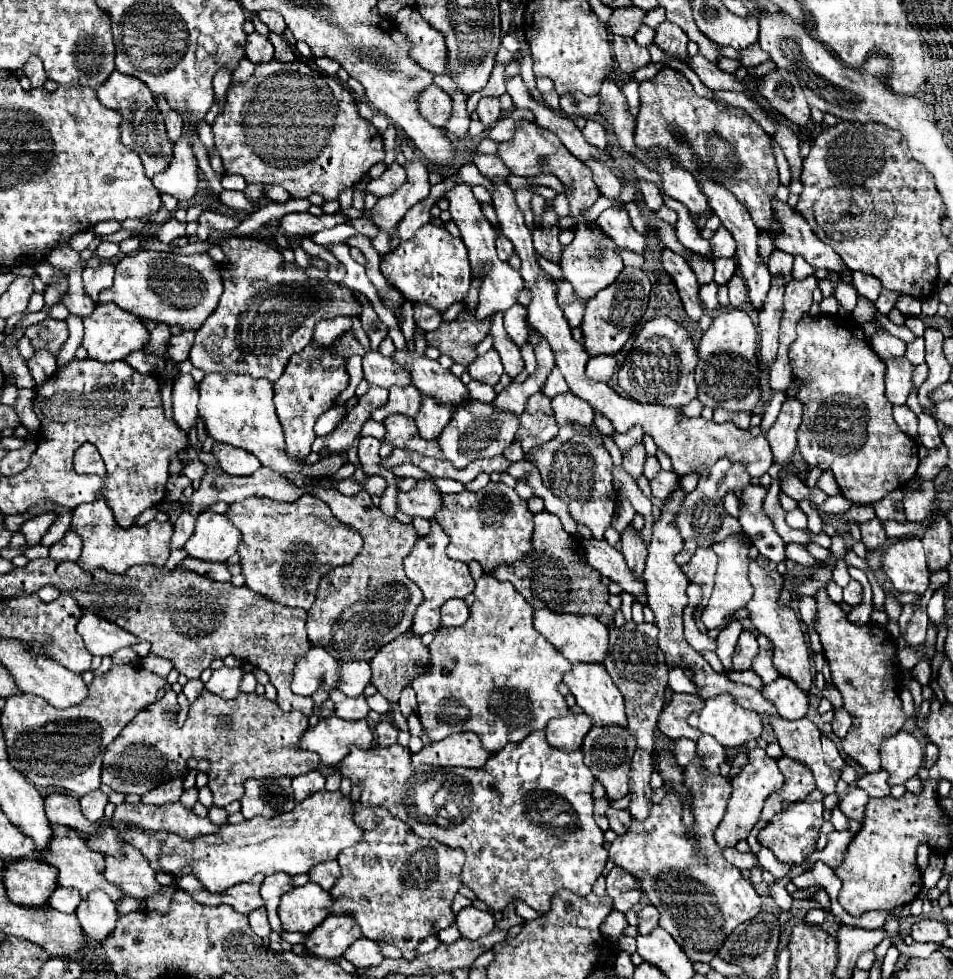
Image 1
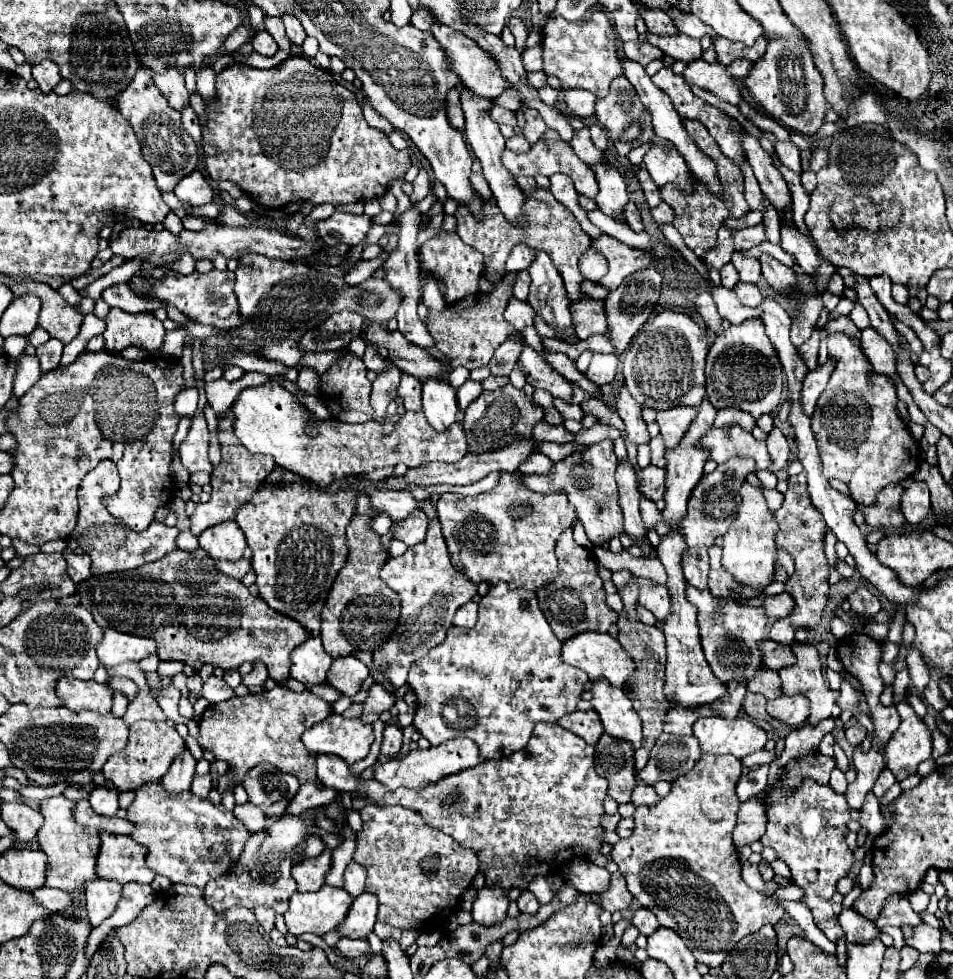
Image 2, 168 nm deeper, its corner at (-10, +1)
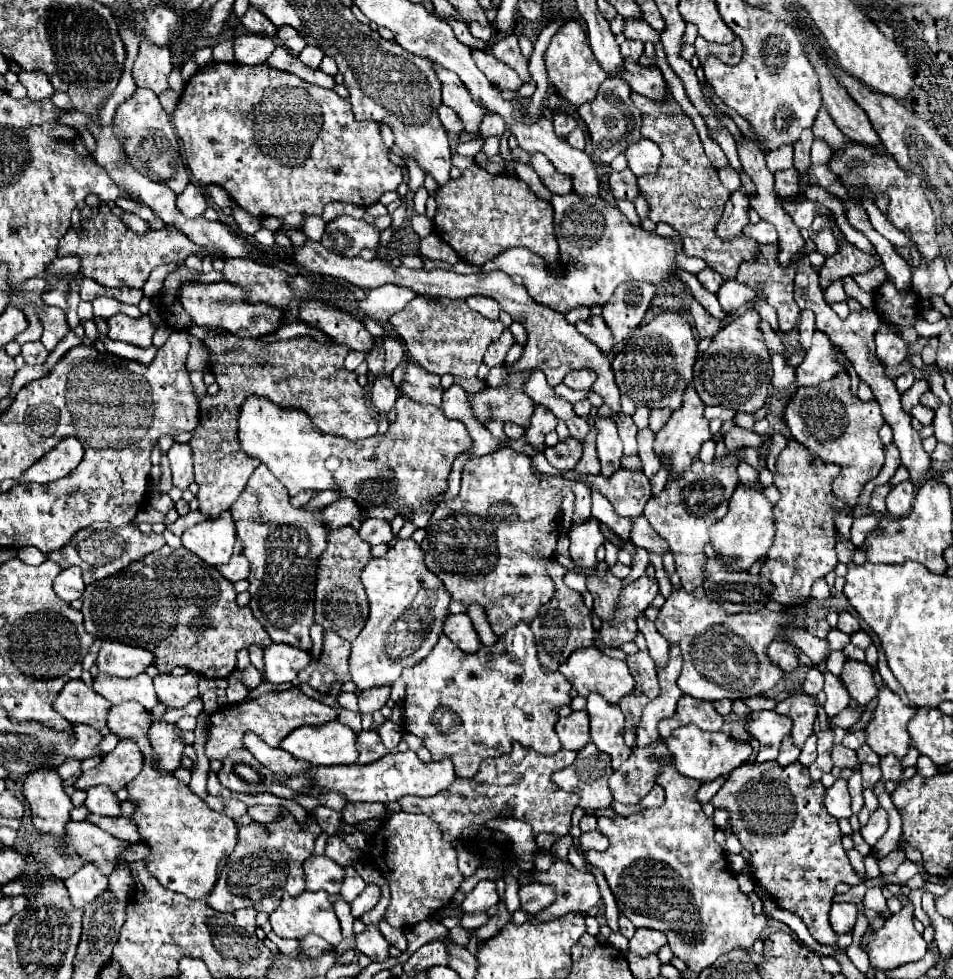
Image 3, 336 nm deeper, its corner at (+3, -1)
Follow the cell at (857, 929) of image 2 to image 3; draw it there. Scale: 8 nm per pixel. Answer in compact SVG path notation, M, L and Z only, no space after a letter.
M834 903L830 909L830 925L838 935L852 931L856 919L858 919L856 903Z

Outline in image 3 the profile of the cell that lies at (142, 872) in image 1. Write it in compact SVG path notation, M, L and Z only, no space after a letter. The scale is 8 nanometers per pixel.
M72 821L72 823L68 823L66 833L68 833L68 837L70 837L70 843L68 843L64 849L60 849L62 843L60 843L60 841L54 841L50 835L38 835L38 837L34 837L34 839L30 841L30 847L32 847L30 853L32 853L38 861L46 863L48 871L50 871L54 877L58 877L58 879L68 879L72 873L76 873L82 865L88 865L88 863L96 865L96 867L108 877L108 875L112 875L112 871L116 871L118 863L130 865L130 863L134 863L134 861L146 859L148 853L150 853L148 845L144 845L144 843L132 845L132 843L126 843L126 841L116 841L110 833L102 831L100 827L96 827L96 825L88 823L88 821L82 821L82 823Z

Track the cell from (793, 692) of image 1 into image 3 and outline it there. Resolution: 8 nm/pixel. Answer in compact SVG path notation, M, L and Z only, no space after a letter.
M752 711L748 731L760 743L756 763L776 759L780 741L786 735L790 735L790 729L792 729L790 717L778 717L776 711Z

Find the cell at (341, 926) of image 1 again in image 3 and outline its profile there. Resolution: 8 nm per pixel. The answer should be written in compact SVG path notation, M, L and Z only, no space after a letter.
M368 885L368 887L350 903L350 909L352 909L354 919L358 919L362 913L374 909L374 905L378 903L378 897L380 897L380 889L378 889L376 885Z

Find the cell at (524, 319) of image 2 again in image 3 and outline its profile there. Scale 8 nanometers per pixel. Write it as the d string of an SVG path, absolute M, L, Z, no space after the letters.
M472 295L472 297L466 299L466 303L468 303L474 311L482 313L484 317L488 317L488 319L492 319L492 321L496 321L498 315L500 315L500 311L502 311L502 309L500 309L500 303L498 303L496 299L484 297L484 295Z

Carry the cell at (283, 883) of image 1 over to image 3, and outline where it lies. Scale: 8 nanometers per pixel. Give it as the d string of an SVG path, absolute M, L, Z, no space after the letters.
M312 855L304 861L304 881L308 891L324 889L326 893L336 895L340 891L342 877L344 869L326 855Z

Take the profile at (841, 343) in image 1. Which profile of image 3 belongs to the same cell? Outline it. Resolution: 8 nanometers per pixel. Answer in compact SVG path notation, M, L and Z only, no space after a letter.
M838 373L834 379L814 387L798 389L784 413L792 437L802 443L812 457L840 465L840 475L832 481L832 491L848 507L856 507L858 495L868 479L876 477L884 465L884 445L878 437L884 425L876 401L860 401L850 389L850 375Z

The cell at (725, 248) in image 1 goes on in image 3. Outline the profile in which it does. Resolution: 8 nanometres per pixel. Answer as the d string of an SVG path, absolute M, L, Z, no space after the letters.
M758 221L758 223L748 223L744 227L744 237L752 237L754 241L758 241L758 245L776 245L778 243L778 233L774 229L774 225L770 225L768 221Z

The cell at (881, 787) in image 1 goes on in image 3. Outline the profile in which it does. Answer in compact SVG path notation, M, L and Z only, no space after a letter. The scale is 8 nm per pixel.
M862 765L860 771L862 771L862 787L864 787L864 789L874 787L876 781L880 779L880 775L882 775L882 773L880 773L880 767L872 767L872 765Z

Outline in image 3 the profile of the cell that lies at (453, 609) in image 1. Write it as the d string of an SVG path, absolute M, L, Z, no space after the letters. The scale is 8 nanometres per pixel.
M458 613L458 615L448 615L444 621L444 633L466 653L478 651L480 639L478 633L468 617L468 613Z

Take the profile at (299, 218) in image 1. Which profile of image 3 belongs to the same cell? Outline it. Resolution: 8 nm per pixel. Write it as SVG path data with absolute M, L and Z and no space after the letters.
M340 215L326 225L320 243L334 253L344 257L356 257L364 247L376 249L380 241L380 231L362 219L350 215Z

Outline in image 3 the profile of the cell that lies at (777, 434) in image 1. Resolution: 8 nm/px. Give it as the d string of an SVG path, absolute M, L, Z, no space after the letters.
M814 331L812 347L808 349L806 359L796 367L796 387L818 385L832 379L840 371L844 371L844 367L836 363L830 339L822 331Z

